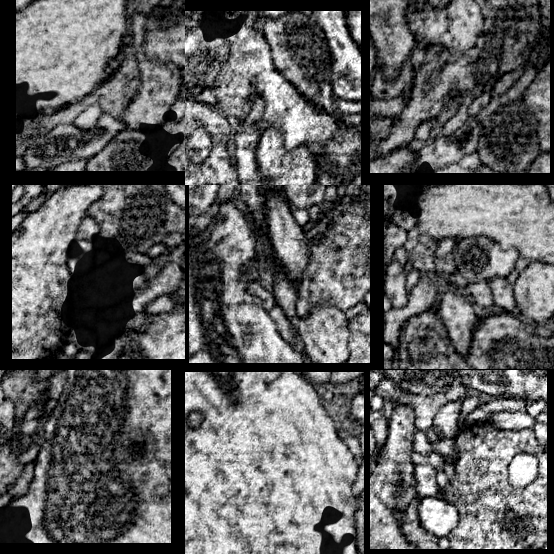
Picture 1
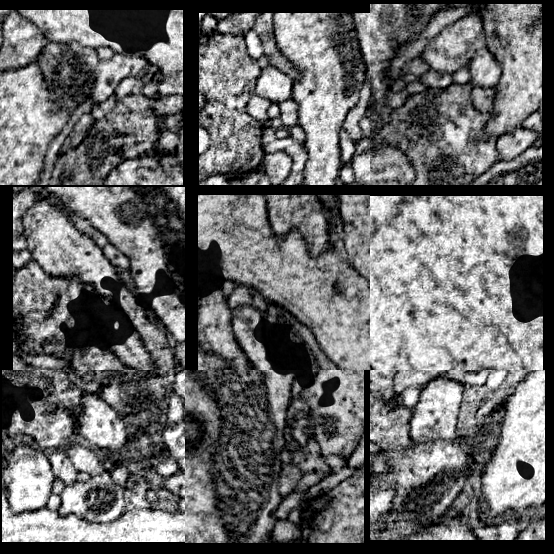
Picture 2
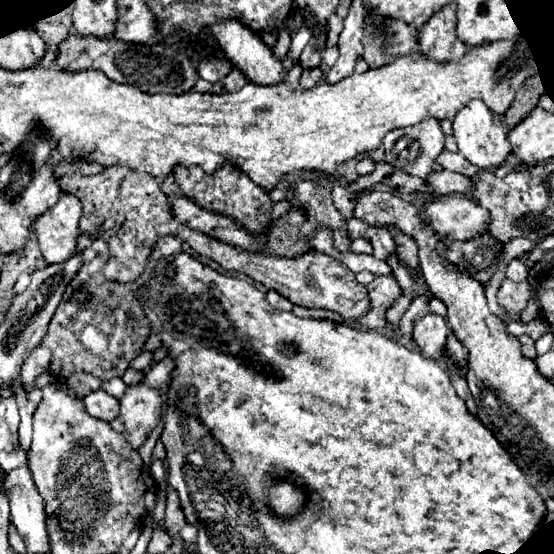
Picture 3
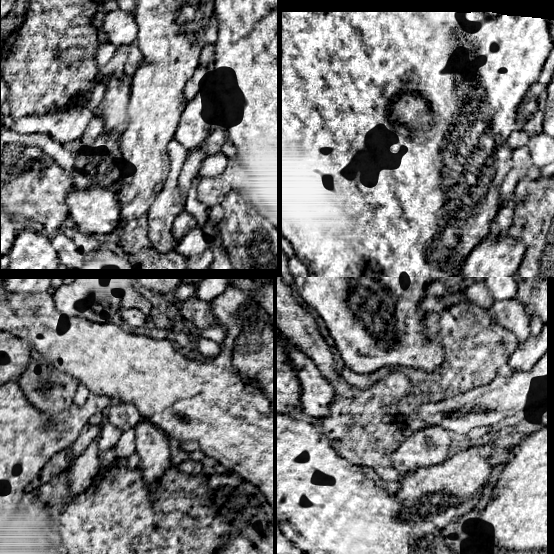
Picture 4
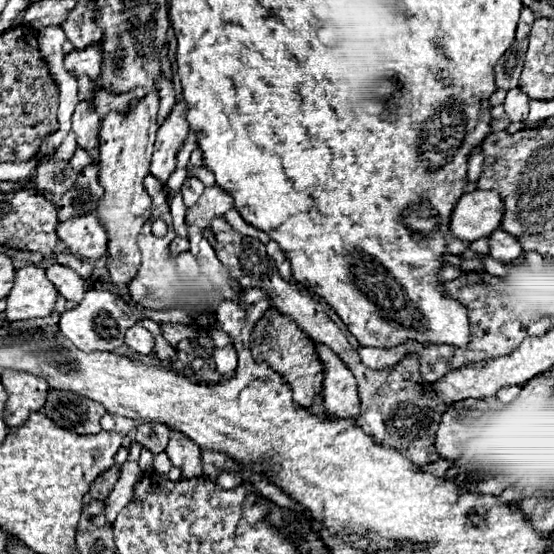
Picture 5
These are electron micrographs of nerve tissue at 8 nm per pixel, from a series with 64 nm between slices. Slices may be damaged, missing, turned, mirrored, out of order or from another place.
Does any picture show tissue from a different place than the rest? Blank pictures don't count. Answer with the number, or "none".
none

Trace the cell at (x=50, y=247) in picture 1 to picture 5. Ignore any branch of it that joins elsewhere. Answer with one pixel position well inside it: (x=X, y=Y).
(x=553, y=174)

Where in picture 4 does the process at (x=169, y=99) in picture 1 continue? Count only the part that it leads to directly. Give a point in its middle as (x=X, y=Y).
(x=425, y=448)

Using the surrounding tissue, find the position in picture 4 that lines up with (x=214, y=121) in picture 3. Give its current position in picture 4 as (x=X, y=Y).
(x=223, y=434)

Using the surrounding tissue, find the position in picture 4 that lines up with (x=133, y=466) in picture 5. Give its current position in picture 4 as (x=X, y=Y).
(x=95, y=449)

